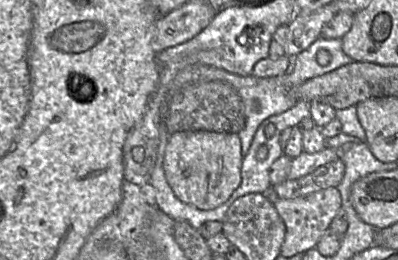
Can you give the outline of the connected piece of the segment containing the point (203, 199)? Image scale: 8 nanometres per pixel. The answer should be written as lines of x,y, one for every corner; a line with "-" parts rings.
180,131
170,135
164,155
166,179
176,197
201,210
224,204
241,184
244,156
237,133

